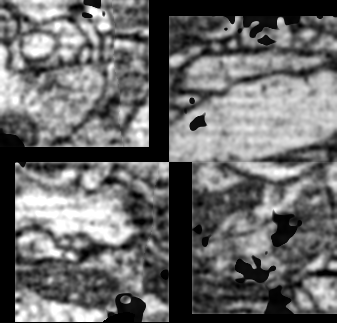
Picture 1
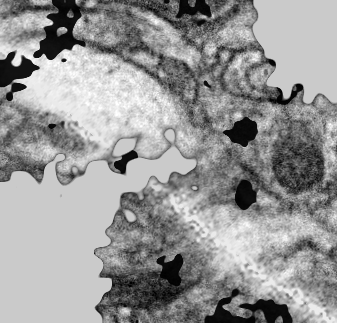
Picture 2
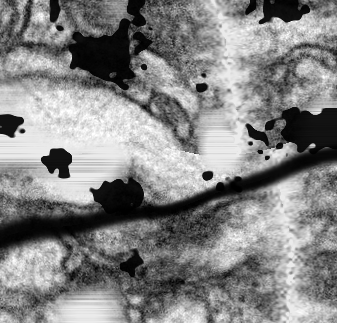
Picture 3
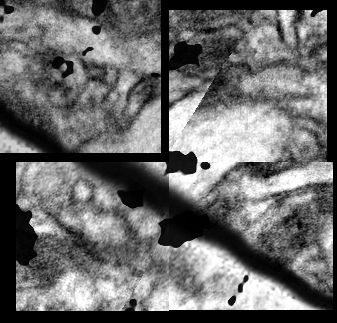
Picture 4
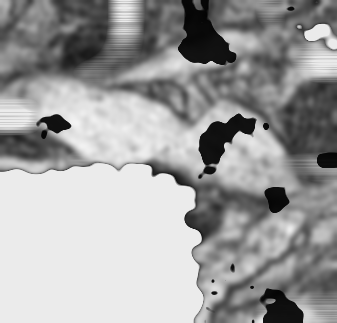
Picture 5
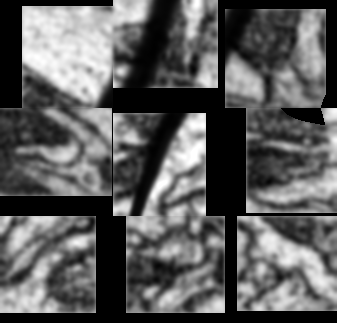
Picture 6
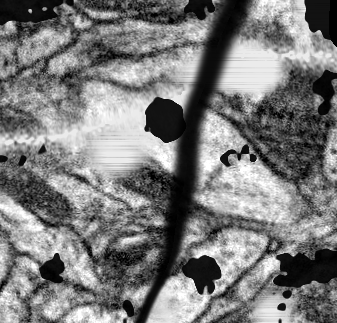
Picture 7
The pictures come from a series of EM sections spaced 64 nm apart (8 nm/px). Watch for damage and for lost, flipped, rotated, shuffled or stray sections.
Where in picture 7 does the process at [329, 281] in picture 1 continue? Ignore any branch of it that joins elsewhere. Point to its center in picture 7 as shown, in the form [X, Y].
[54, 301]

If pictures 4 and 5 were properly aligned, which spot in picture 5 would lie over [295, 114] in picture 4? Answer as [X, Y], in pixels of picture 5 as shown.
[6, 77]

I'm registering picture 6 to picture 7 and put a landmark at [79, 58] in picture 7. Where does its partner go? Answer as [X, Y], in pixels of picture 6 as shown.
[211, 278]

